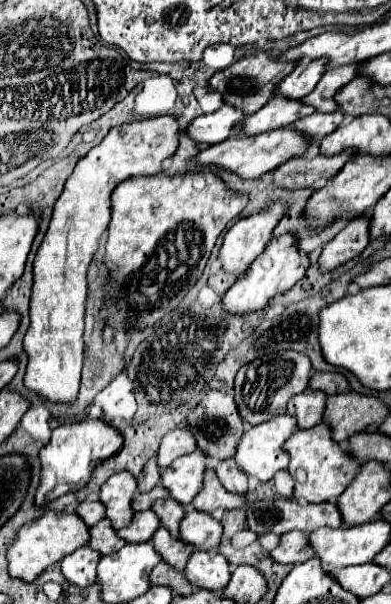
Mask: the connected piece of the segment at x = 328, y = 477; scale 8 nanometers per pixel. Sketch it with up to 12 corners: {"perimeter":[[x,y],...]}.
{"perimeter":[[319,423],[295,429],[295,499],[337,501],[361,467]]}

